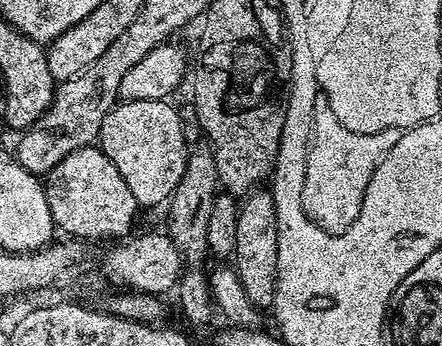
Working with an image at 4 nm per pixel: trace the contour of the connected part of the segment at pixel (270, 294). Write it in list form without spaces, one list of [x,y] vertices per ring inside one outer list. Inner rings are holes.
[[[257,188],[239,203],[238,244],[234,255],[234,269],[238,280],[242,280],[242,288],[246,288],[246,296],[250,296],[250,304],[261,308],[271,307],[276,295],[276,277],[278,276],[278,220],[274,208],[274,196],[271,189]]]

